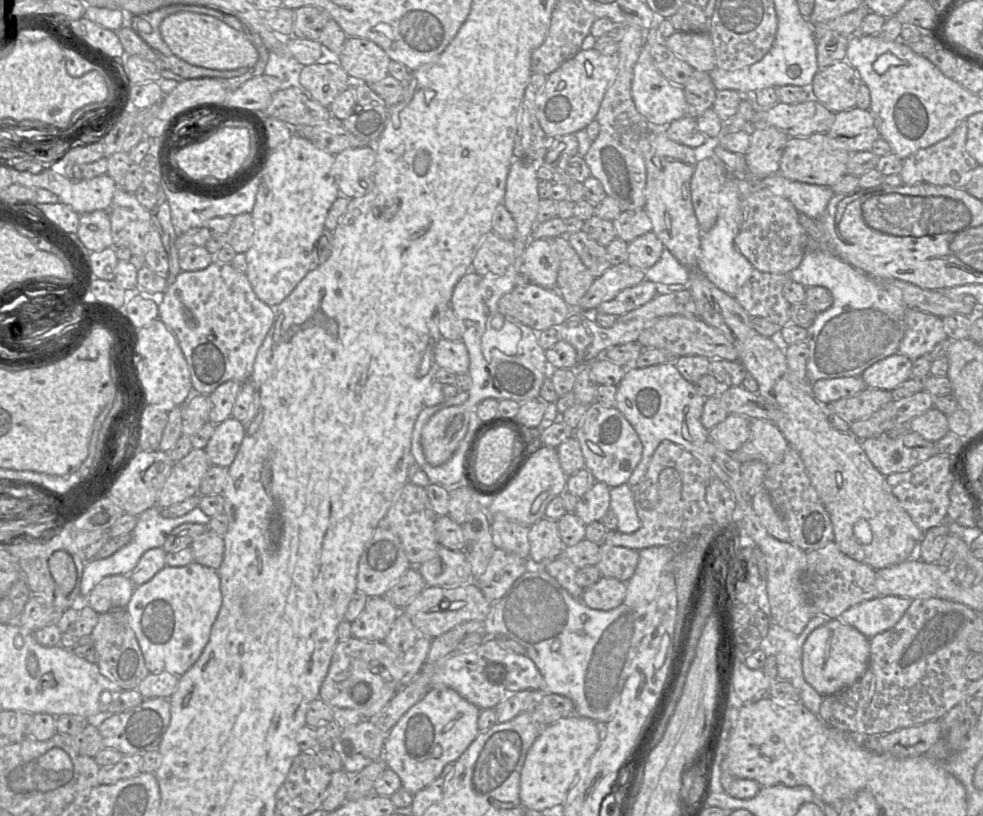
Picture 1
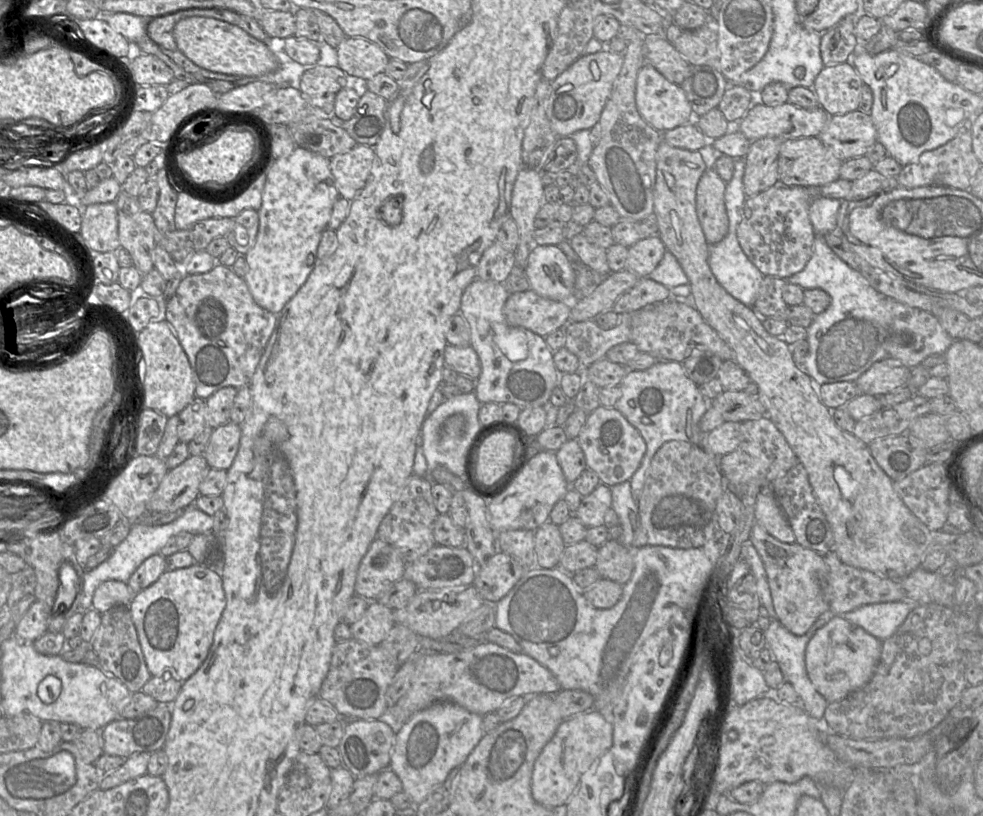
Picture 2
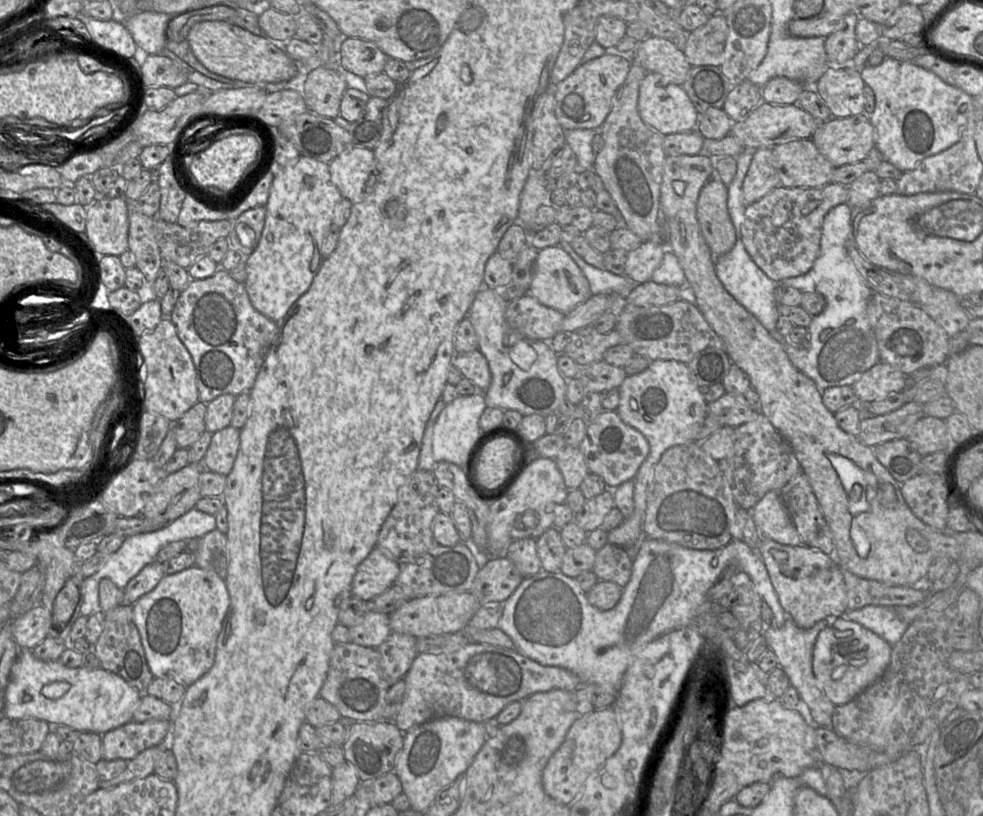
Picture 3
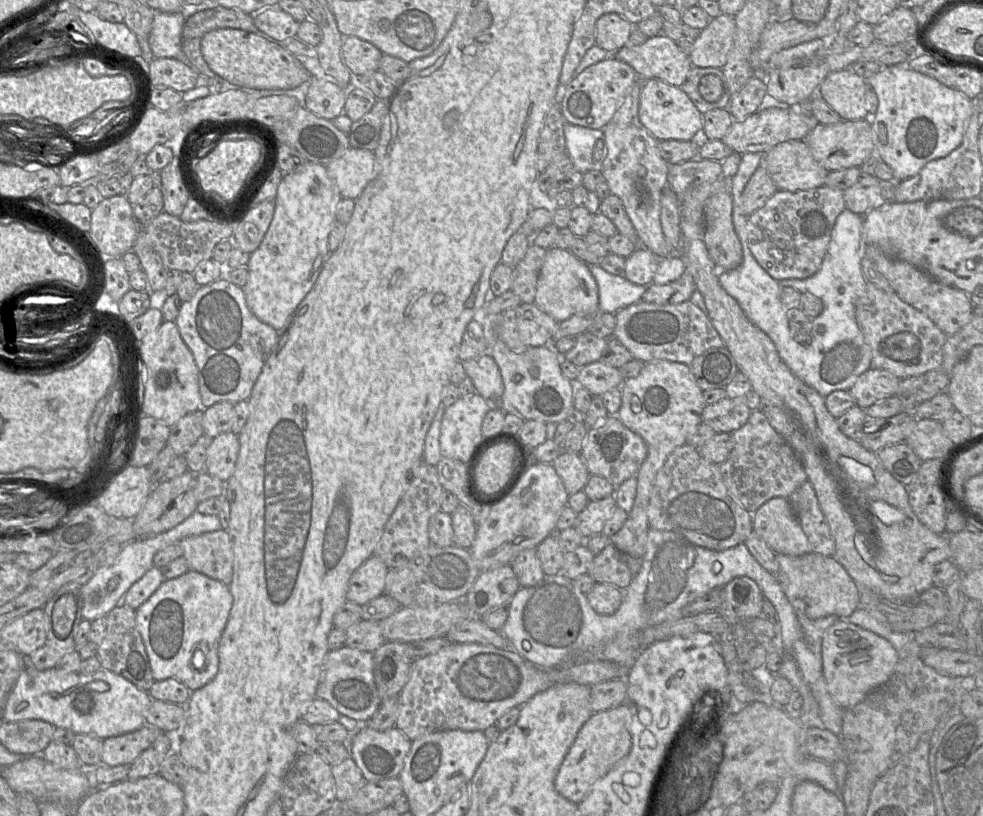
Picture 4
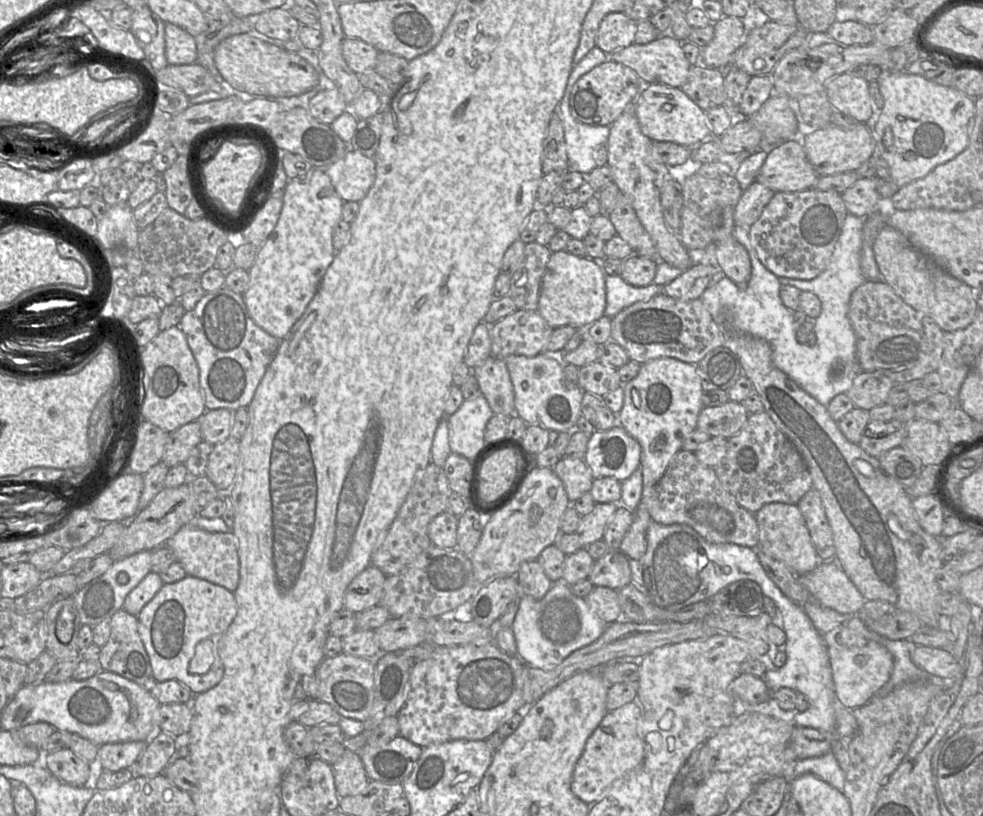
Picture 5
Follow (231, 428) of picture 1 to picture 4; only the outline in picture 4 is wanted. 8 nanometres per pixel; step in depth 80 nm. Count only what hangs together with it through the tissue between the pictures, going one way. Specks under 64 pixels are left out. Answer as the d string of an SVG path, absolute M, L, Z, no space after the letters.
M232 431L212 439L204 471L226 483L232 476L239 453L239 437Z

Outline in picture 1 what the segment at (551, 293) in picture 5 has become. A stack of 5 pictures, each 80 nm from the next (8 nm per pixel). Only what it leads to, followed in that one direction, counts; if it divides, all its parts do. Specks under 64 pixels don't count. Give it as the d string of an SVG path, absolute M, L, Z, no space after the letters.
M532 238L524 251L524 267L533 283L556 289L559 258L547 239Z

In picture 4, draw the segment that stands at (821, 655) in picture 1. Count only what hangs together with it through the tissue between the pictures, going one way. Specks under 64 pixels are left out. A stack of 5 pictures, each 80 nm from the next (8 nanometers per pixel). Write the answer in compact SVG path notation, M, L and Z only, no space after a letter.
M838 619L824 634L822 641L823 676L833 701L842 709L856 706L868 694L884 685L893 673L897 661L898 651L888 640L848 622L847 619Z

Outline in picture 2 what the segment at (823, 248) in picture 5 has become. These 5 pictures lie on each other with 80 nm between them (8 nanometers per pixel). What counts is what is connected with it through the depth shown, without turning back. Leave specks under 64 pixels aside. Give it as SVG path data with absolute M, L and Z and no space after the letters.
M838 178L823 186L785 186L781 183L746 197L742 219L737 227L738 242L763 275L789 278L801 271L812 255L816 234L809 218L811 203L818 197L845 199L852 182Z

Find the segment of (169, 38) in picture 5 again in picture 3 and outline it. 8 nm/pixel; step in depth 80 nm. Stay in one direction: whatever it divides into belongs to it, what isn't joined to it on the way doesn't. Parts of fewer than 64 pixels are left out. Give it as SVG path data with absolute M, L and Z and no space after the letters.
M140 11L124 22L136 46L145 50L148 55L161 54L166 47L166 30L171 18L177 13L168 15L154 11Z

